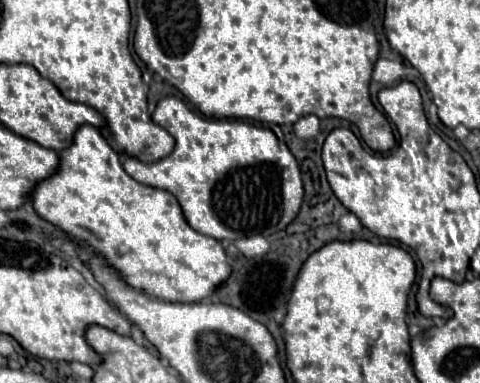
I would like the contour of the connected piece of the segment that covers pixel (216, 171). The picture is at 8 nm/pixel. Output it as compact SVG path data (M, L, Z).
M175 96L159 100L152 114L152 120L171 132L171 136L175 138L175 150L169 156L151 164L143 163L133 156L125 156L123 168L129 176L139 180L141 184L171 192L179 200L189 226L195 228L197 232L217 240L237 240L253 234L271 236L283 230L297 216L303 200L303 182L299 176L301 174L299 164L286 144L282 146L269 128L241 119L219 120L199 116L193 110L189 110L183 100Z

